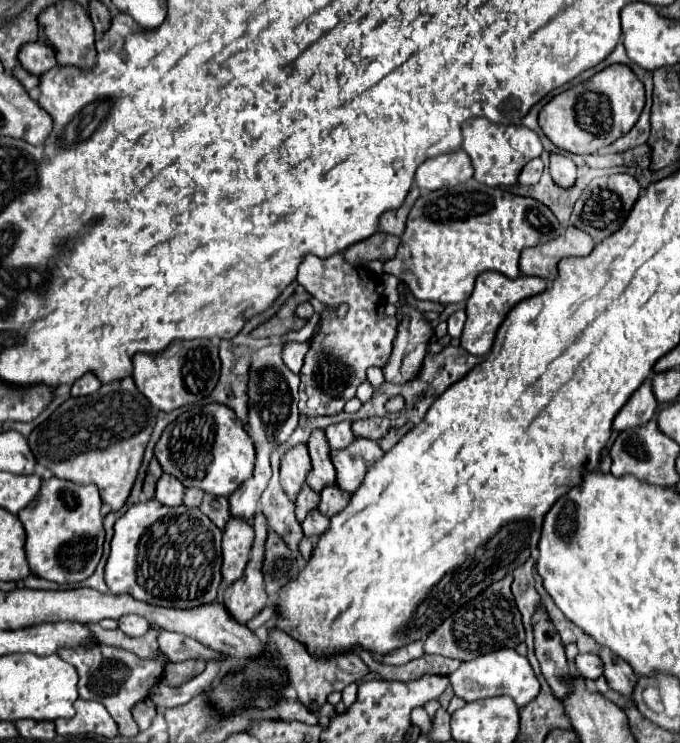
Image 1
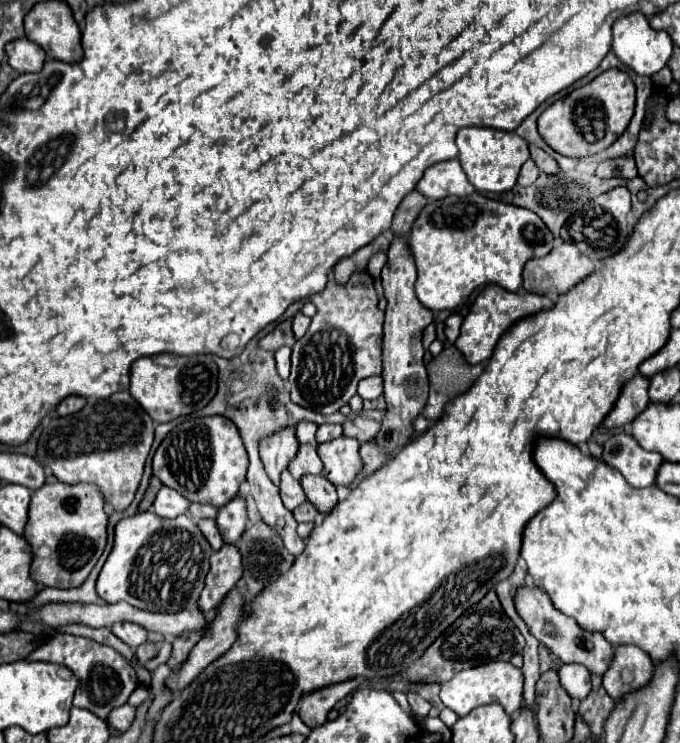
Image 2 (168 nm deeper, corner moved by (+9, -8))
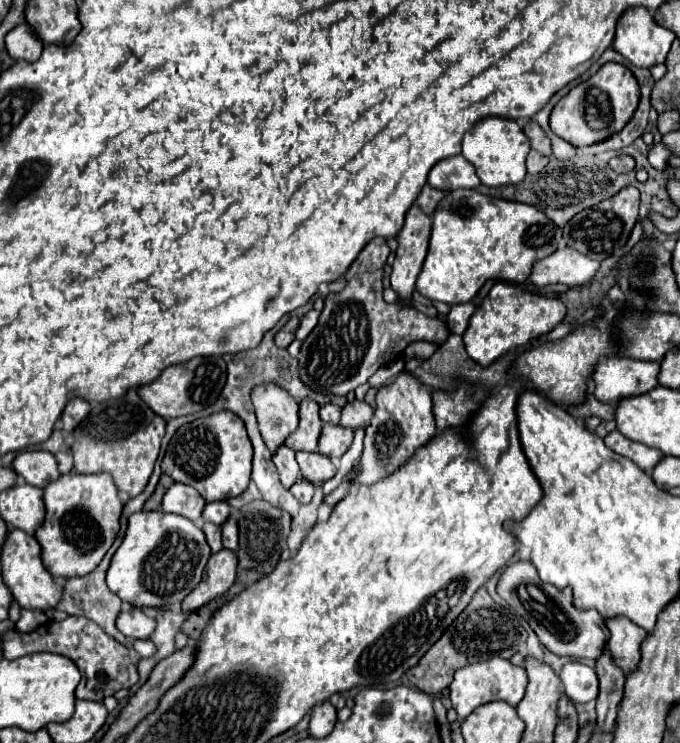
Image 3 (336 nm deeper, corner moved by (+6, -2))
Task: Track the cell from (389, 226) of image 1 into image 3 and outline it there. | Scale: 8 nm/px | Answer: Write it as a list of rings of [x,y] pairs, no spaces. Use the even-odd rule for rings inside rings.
[[[426,184],[420,195],[418,195],[418,199],[416,199],[416,203],[428,213],[428,215],[432,215],[436,210],[436,207],[439,204],[446,194],[446,191],[434,189],[429,184]]]

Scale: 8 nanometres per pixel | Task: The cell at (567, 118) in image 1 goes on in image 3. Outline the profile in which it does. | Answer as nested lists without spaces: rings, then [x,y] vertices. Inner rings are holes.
[[[606,63],[588,81],[572,87],[566,97],[558,101],[550,115],[552,131],[574,147],[594,145],[622,131],[624,123],[634,115],[640,99],[640,87],[630,69],[620,63]]]

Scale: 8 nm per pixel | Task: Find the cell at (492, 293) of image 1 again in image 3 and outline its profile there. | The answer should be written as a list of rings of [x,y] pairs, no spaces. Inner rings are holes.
[[[498,283],[490,289],[482,307],[472,315],[470,325],[462,335],[462,339],[468,355],[476,363],[486,367],[504,353],[508,353],[510,349],[526,345],[528,341],[550,333],[564,319],[564,315],[566,315],[566,305],[560,299],[546,299],[540,295],[520,291],[512,285]]]

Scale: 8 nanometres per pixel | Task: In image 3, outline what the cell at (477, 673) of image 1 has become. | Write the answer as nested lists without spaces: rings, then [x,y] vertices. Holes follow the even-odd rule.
[[[492,657],[484,663],[468,665],[456,671],[454,681],[450,685],[450,699],[452,699],[452,707],[456,709],[458,717],[466,719],[476,707],[490,703],[490,701],[506,701],[508,705],[516,707],[526,693],[526,685],[528,685],[528,677],[522,667],[516,667],[510,661],[500,659],[500,657]]]

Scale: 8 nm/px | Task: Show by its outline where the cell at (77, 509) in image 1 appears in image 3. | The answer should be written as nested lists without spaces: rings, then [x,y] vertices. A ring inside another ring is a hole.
[[[68,473],[44,489],[48,519],[36,531],[42,545],[42,561],[48,571],[58,579],[82,577],[98,567],[106,551],[112,547],[120,531],[120,515],[124,503],[110,473]]]

